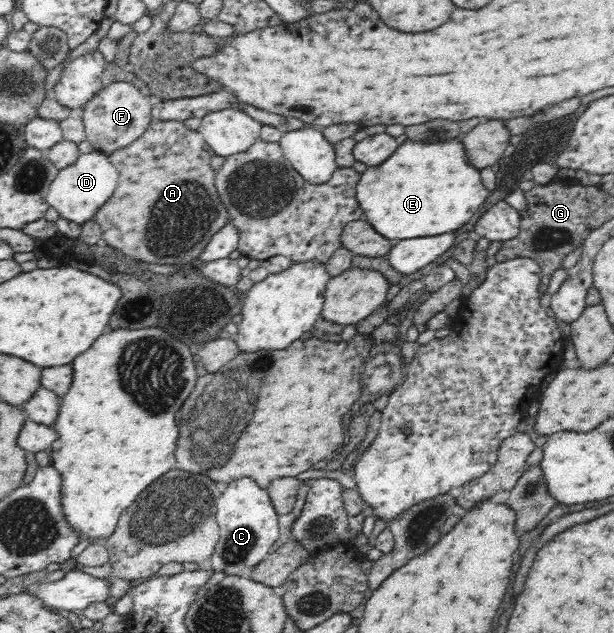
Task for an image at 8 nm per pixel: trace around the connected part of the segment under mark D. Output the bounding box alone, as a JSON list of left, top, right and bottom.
[46,151,119,226]

